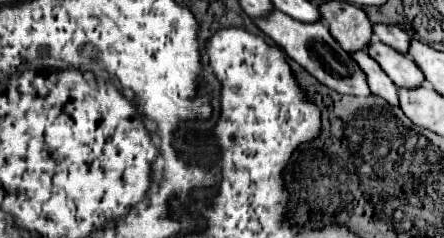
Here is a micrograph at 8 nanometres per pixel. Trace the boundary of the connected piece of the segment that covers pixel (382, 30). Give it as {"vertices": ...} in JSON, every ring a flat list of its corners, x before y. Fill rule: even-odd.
{"vertices":[[373,25,373,33,387,43,389,47,393,47,399,53,409,53,409,43,411,43,411,35,405,33,399,27,391,27,391,25]]}

